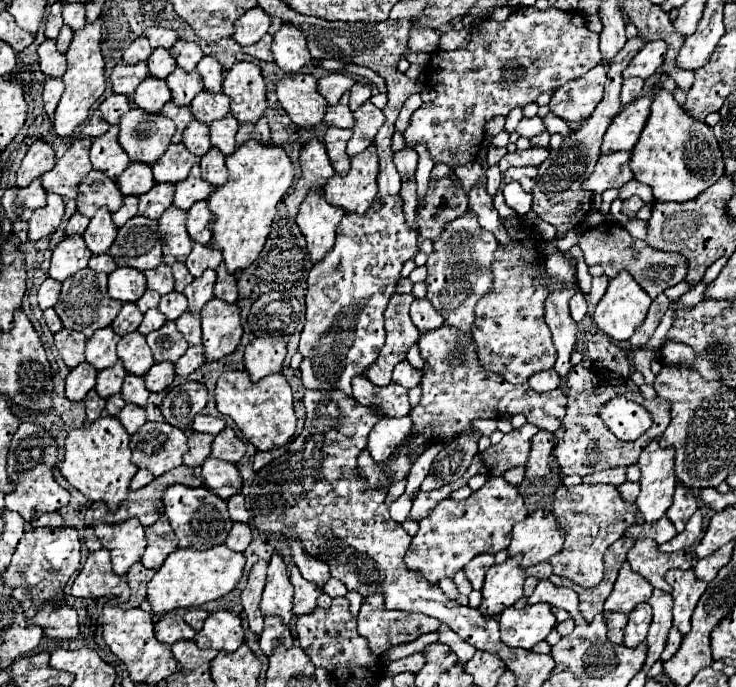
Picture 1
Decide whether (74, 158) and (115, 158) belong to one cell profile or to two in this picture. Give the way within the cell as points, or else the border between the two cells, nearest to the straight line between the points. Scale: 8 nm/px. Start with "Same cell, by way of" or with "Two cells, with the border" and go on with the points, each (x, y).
Two cells, with the border (93, 139), (93, 144), (90, 148), (89, 153), (89, 159), (92, 163), (93, 169)

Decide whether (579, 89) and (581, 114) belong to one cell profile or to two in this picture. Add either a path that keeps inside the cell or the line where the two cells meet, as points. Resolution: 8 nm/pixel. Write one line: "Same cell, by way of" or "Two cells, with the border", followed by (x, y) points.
Same cell, by way of (578, 102)

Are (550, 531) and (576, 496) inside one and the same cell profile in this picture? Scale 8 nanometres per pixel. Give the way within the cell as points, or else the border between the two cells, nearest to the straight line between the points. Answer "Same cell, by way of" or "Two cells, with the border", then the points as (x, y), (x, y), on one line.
Two cells, with the border (549, 560), (554, 557), (554, 554), (558, 554), (562, 550), (565, 542), (565, 532), (560, 528), (553, 511)

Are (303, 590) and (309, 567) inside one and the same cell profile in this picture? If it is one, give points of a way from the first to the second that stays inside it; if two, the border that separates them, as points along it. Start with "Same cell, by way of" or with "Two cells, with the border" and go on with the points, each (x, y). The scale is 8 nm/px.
Two cells, with the border (295, 565), (298, 567), (298, 570), (300, 570), (300, 574), (302, 574), (302, 576), (306, 580), (316, 583)

